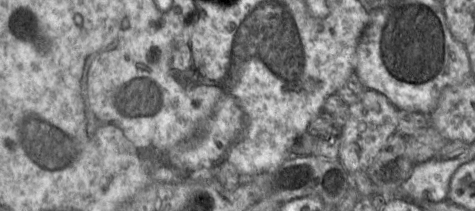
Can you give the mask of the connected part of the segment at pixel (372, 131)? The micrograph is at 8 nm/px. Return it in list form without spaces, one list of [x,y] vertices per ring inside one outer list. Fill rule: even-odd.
[[[366,89],[358,102],[349,105],[349,118],[342,127],[338,159],[350,174],[366,171],[397,130],[398,109],[382,93]]]

